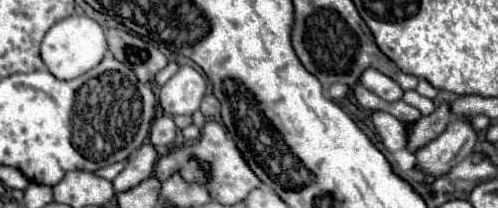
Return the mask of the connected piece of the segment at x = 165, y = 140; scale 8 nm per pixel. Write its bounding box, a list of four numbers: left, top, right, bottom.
[150,117,176,147]

